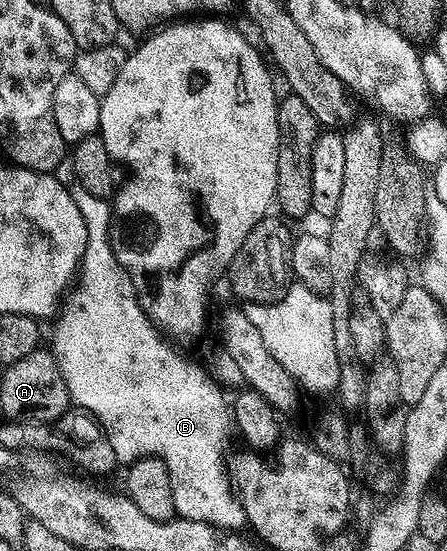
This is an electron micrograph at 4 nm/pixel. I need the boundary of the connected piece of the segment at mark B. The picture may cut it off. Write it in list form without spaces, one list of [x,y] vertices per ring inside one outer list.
[[[79,187],[72,189],[72,198],[74,203],[78,203],[78,211],[82,211],[82,219],[86,223],[86,251],[78,271],[76,294],[75,289],[71,294],[72,306],[69,309],[67,306],[59,314],[51,345],[66,379],[71,404],[95,418],[104,430],[104,438],[113,448],[117,462],[131,463],[140,457],[163,457],[170,471],[170,491],[174,491],[177,518],[198,520],[223,530],[236,527],[232,525],[244,521],[244,512],[228,483],[226,451],[223,450],[224,436],[228,429],[230,431],[229,398],[223,397],[221,386],[212,381],[205,366],[199,360],[183,357],[171,345],[171,340],[164,341],[165,334],[144,313],[136,298],[134,283],[116,258],[112,246],[114,218],[111,204]]]

